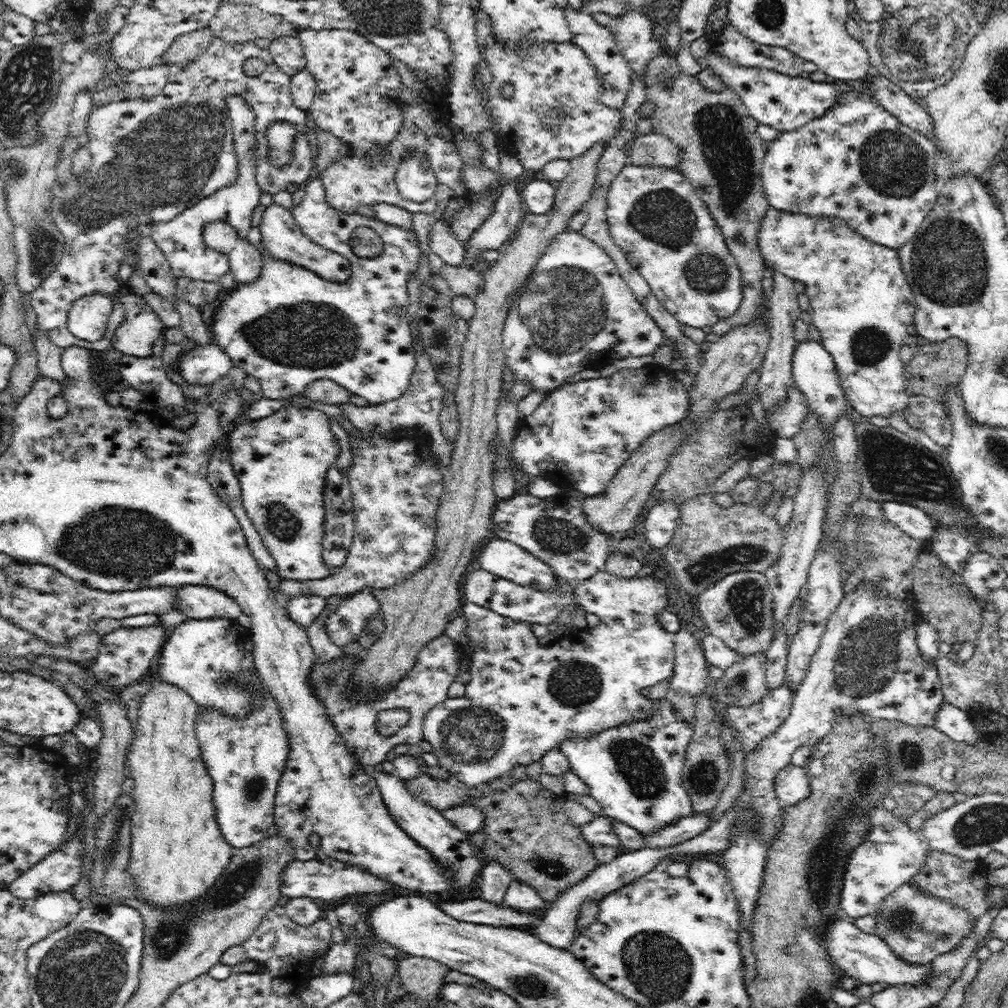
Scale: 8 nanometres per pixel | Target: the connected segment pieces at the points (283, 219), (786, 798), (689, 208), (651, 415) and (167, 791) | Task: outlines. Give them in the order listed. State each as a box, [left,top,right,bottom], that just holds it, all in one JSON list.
[[258,203,350,283],[774,764,812,808],[605,164,744,330],[512,364,690,496],[126,670,234,910]]

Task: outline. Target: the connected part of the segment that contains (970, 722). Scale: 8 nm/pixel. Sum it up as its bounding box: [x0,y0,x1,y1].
[933,702,988,744]

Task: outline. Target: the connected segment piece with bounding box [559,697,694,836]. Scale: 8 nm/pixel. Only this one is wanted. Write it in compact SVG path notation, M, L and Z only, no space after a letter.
M665 697L658 700L650 716L589 737L566 739L559 749L567 756L571 772L588 787L589 796L600 803L604 816L648 836L679 818L694 814L681 782L684 754L692 740L692 730L692 723L680 719Z

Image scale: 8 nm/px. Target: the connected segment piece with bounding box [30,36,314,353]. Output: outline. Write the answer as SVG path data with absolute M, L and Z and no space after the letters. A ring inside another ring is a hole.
M214 36L214 38L212 38L212 42L210 42L208 48L204 49L202 54L199 54L184 68L177 68L172 74L169 75L168 82L166 83L164 90L162 90L158 96L154 96L154 98L150 98L150 100L113 101L109 104L102 105L97 109L91 109L90 116L88 116L88 120L86 120L86 132L88 134L88 150L92 155L92 164L90 165L90 168L88 168L86 176L84 176L81 181L80 179L74 177L74 175L71 175L66 184L58 185L56 182L51 192L51 217L54 224L58 227L58 230L62 233L65 243L62 250L63 255L61 256L61 261L55 266L54 270L50 273L50 276L47 276L42 281L42 284L40 284L40 286L34 290L34 292L30 293L30 297L32 297L31 307L33 307L34 312L36 312L38 317L38 329L40 329L40 331L42 331L42 333L44 333L48 339L53 340L58 346L61 346L63 350L69 346L79 343L82 348L92 352L97 351L98 353L112 347L112 339L116 335L116 330L125 318L125 309L123 308L121 298L119 298L118 295L125 294L127 285L124 282L118 281L116 276L118 276L118 270L120 270L122 260L124 260L124 258L126 258L126 254L128 254L128 250L126 249L126 234L133 228L147 229L152 222L170 222L170 220L174 220L174 218L176 218L176 216L178 216L178 214L180 214L186 208L194 206L194 204L196 204L199 200L202 200L202 198L206 198L206 196L212 196L216 190L220 190L221 188L224 188L224 186L234 184L234 182L236 182L236 178L238 178L238 157L236 157L236 153L234 152L233 130L228 114L228 107L226 107L226 100L231 95L238 95L244 98L252 107L255 114L254 131L256 131L256 148L254 148L254 161L256 161L256 180L261 190L263 190L263 192L269 192L270 194L276 194L276 192L286 190L286 188L288 188L288 184L306 184L306 182L310 179L310 170L312 170L314 166L312 164L312 150L310 149L310 144L308 143L309 127L306 125L306 122L308 122L308 116L306 115L306 110L302 110L294 104L292 96L290 95L290 90L291 76L288 76L274 62L274 59L270 56L267 49L258 47L254 41L240 42L240 44L230 44L229 42L224 42L221 38ZM253 56L261 58L267 63L265 71L258 76L248 76L242 69L242 66L244 66L244 61ZM278 121L289 122L290 124L293 124L297 130L294 144L292 145L293 159L283 167L278 167L278 165L270 163L270 159L268 159L268 137L266 137L266 130L268 130L268 126L270 126L270 124ZM95 293L108 293L108 295L112 296L114 304L113 311L106 321L105 334L102 339L97 341L80 340L80 338L73 336L70 333L70 330L67 328L67 317L69 311L72 309L73 303L78 300L78 298Z

